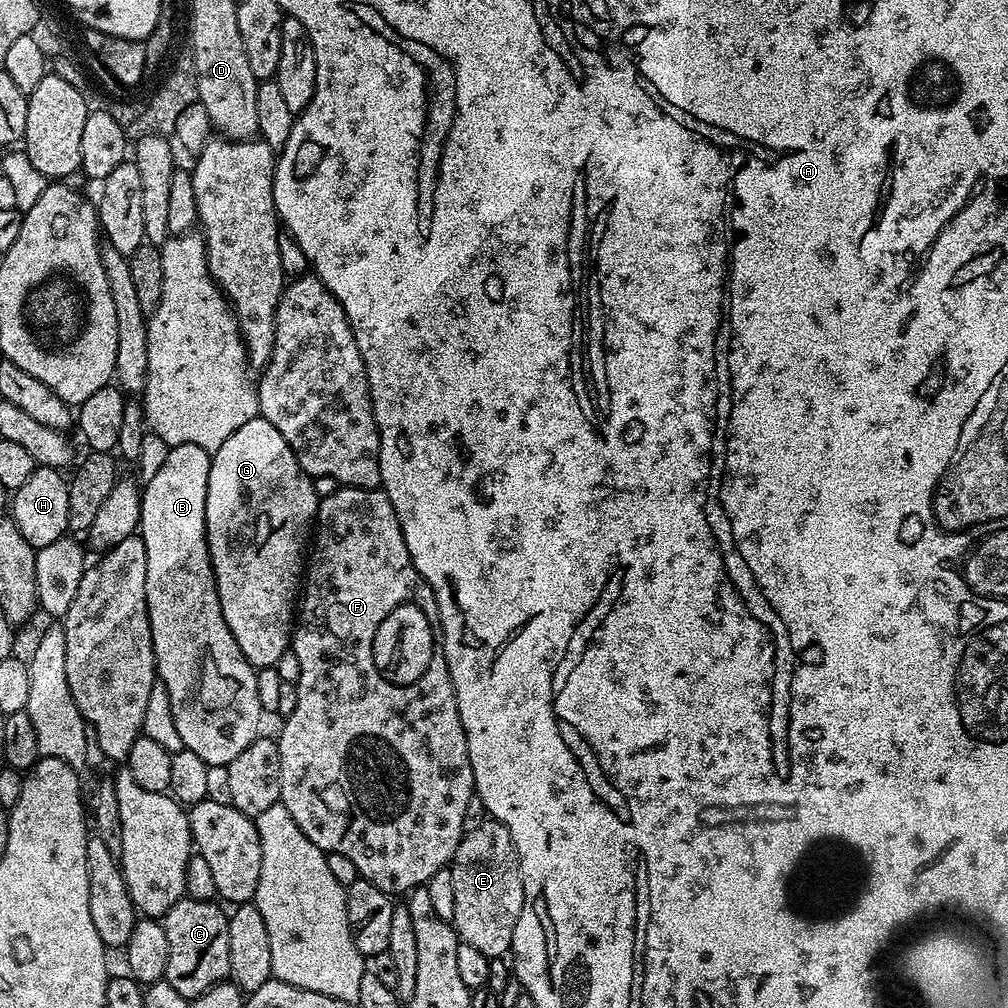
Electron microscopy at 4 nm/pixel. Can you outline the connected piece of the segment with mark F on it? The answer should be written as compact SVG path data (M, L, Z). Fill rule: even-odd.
M340 486L328 497L319 501L314 521L314 543L310 548L310 559L306 564L306 579L302 584L302 599L298 604L298 619L294 624L294 631L290 637L290 651L298 654L297 701L295 709L289 717L282 720L280 736L276 740L278 754L280 755L280 803L290 810L290 818L298 822L302 834L314 842L314 846L321 848L325 854L346 854L354 866L358 866L361 877L368 880L378 890L389 894L407 894L413 888L427 885L438 870L449 867L452 856L460 845L460 837L464 835L462 818L465 817L466 804L474 793L472 786L472 771L470 770L470 758L466 746L466 734L462 730L462 718L458 714L458 702L456 693L452 691L452 679L446 662L446 654L438 653L437 661L426 665L428 676L420 676L413 684L395 684L395 679L380 680L376 676L376 668L372 664L378 664L376 652L378 650L377 639L385 632L386 625L380 624L376 628L376 620L384 616L384 612L392 612L404 596L429 596L432 587L428 585L418 574L418 570L412 564L410 550L406 550L406 538L402 538L402 526L398 522L398 514L394 514L394 506L390 498L380 488L354 488Z

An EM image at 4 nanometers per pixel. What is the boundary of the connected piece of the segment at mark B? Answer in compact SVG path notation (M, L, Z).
M189 444L171 446L165 452L168 453L165 454L164 461L153 470L148 485L145 483L140 493L140 527L138 529L138 535L144 539L146 546L146 602L152 631L152 645L156 655L156 675L159 683L166 686L166 694L170 694L170 714L174 714L174 726L182 737L184 747L190 749L194 754L198 754L198 758L202 758L202 762L206 762L209 766L216 766L216 764L227 766L230 762L234 762L234 758L238 758L238 754L242 754L242 750L246 750L246 746L250 746L250 742L255 740L261 731L262 709L258 702L257 669L253 668L250 662L246 662L242 650L238 650L238 642L234 642L234 634L230 634L230 626L226 626L226 618L222 618L222 606L210 562L208 531L206 530L206 490L212 465L211 455L206 450L202 450L202 446L190 446Z

